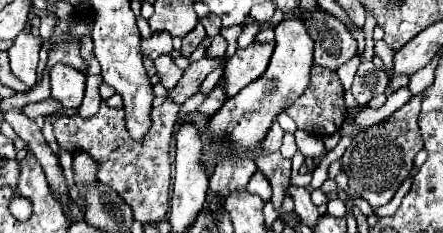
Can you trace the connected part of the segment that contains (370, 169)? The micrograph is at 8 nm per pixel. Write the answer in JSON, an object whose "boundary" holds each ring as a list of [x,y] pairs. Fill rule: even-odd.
{"boundary":[[[423,93],[411,97],[401,109],[391,113],[383,123],[371,125],[357,133],[351,147],[341,157],[341,169],[349,177],[349,187],[365,197],[373,207],[389,203],[399,185],[409,177],[415,155],[423,149],[423,137],[419,131],[419,111]]]}

